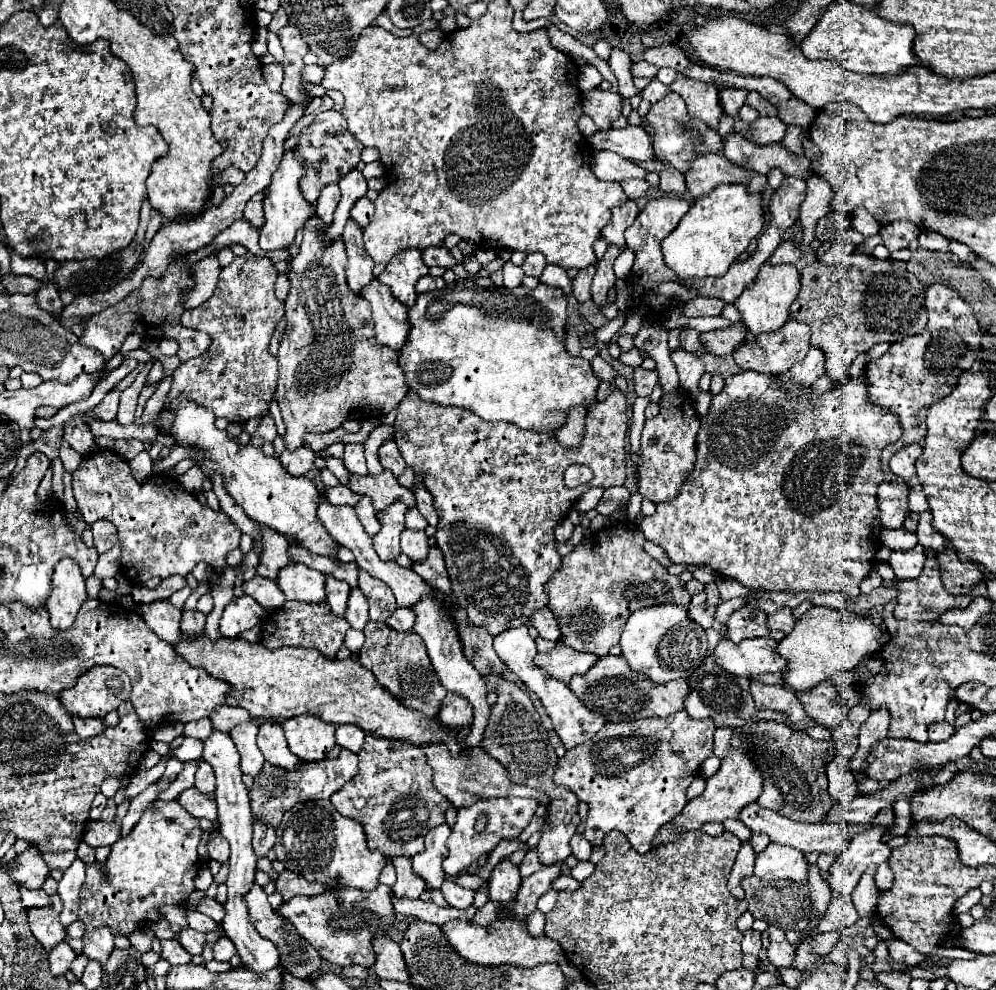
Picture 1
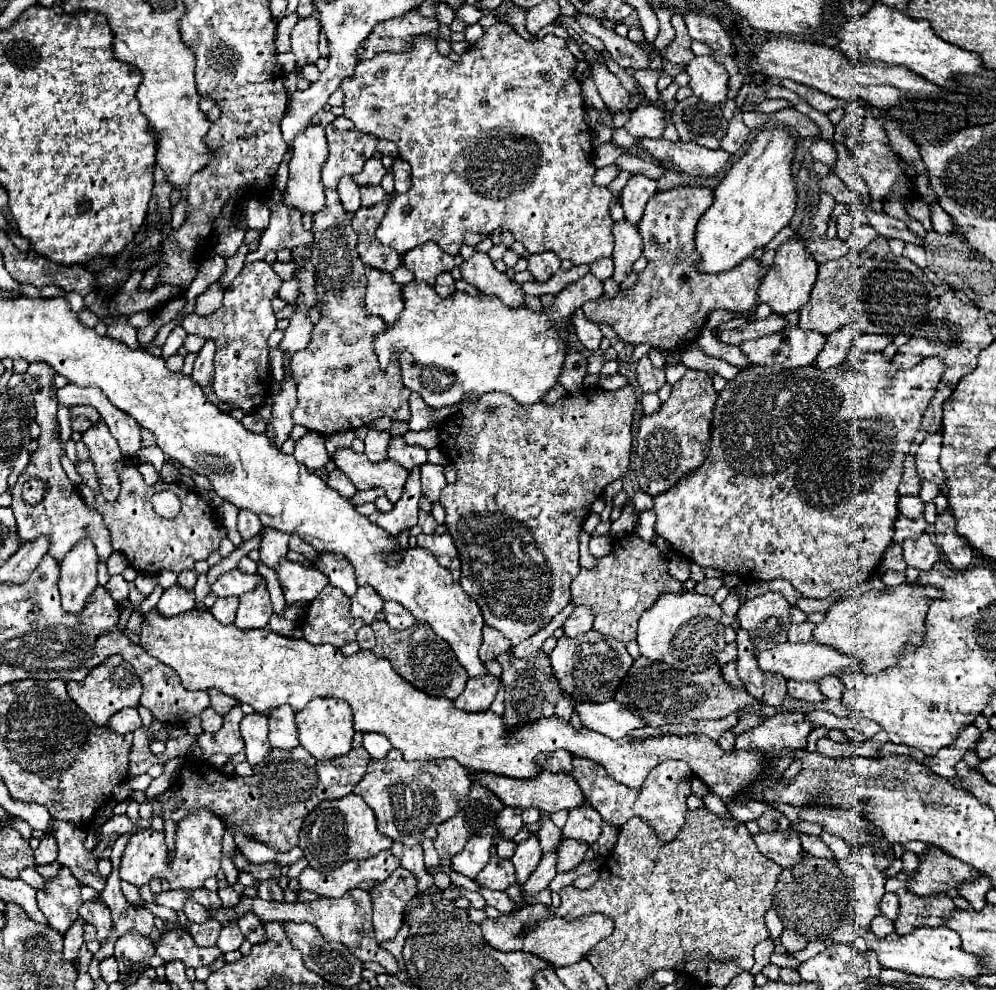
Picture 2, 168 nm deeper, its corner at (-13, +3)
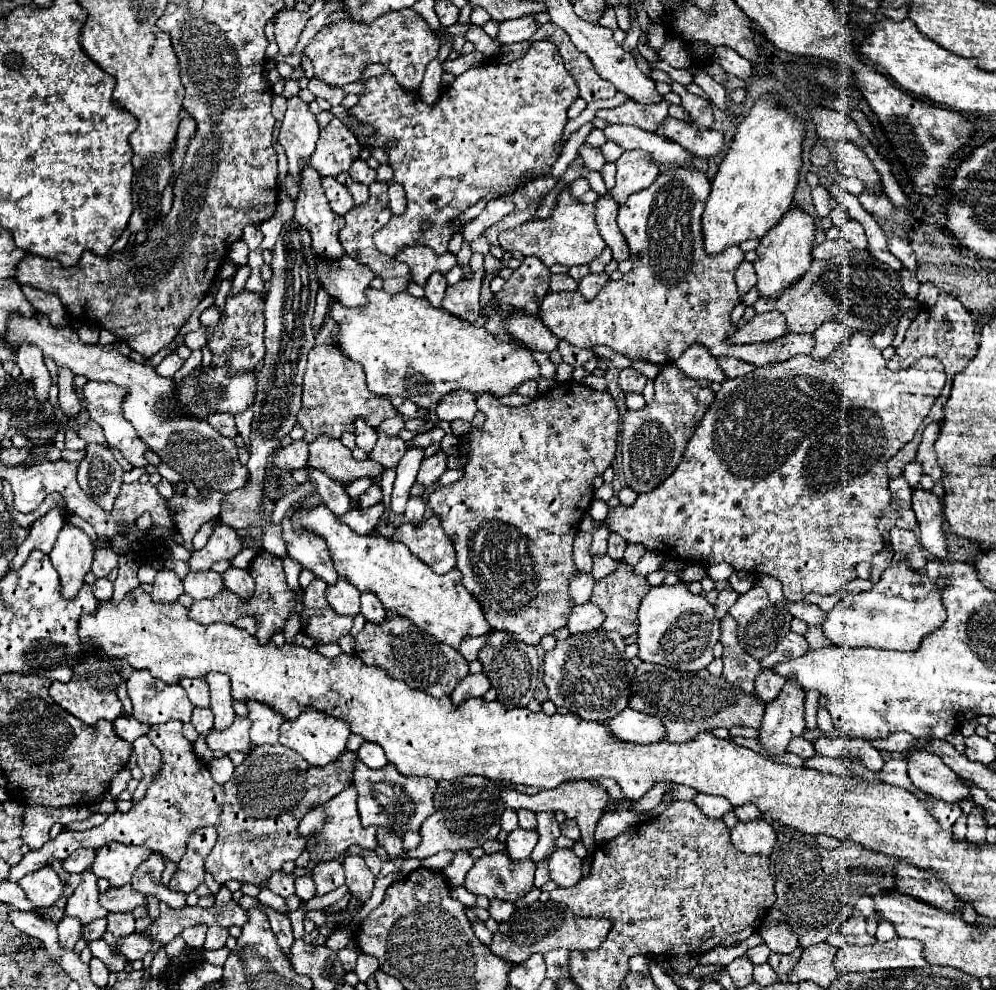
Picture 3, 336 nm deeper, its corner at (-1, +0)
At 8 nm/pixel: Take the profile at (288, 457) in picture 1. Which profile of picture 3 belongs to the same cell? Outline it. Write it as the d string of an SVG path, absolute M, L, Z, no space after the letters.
M293 441L287 447L281 447L273 457L273 465L283 471L293 471L307 467L309 463L309 445L305 441Z

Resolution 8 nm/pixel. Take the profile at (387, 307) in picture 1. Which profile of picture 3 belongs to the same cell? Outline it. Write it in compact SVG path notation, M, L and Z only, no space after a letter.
M347 255L339 259L339 263L319 263L319 279L327 287L327 291L345 307L365 307L369 283L373 281L375 273L349 259Z

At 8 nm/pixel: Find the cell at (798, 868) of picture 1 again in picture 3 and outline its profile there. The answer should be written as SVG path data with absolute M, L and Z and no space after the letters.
M765 819L749 821L749 823L739 821L731 829L731 841L743 853L755 853L755 855L769 857L777 843L777 833Z

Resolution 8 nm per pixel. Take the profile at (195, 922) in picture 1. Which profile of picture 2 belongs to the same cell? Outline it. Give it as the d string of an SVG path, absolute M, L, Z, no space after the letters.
M191 898L185 900L183 912L185 912L185 916L187 916L189 922L207 922L209 920L209 910L205 910L199 902L195 902Z

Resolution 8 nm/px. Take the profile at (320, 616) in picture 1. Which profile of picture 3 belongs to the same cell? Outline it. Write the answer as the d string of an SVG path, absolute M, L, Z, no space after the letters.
M315 579L303 595L301 629L305 635L315 639L315 647L337 643L353 627L353 617L341 617L329 607L325 599L325 589L327 585L321 579Z

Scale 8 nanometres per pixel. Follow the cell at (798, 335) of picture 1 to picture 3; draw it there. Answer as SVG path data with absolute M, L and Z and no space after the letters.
M667 169L663 171L655 183L643 191L631 193L627 203L619 207L617 223L621 233L625 235L633 269L623 275L619 281L607 281L605 287L593 301L585 301L575 293L549 293L541 303L541 321L553 331L555 337L569 341L575 347L589 349L593 345L607 345L613 351L631 357L643 359L657 365L667 365L679 359L679 355L693 343L703 343L713 357L737 357L755 367L767 363L781 363L793 359L795 355L809 355L813 351L813 335L785 333L783 337L767 343L755 345L729 345L725 339L732 335L736 328L730 320L731 312L740 302L737 285L733 275L739 263L745 259L745 253L735 245L725 249L719 255L707 255L703 251L703 235L701 235L701 213L705 201L709 197L711 183L709 179L695 169Z

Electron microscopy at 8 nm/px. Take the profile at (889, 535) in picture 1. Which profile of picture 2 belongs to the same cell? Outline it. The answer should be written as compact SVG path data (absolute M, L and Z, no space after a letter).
M899 516L895 522L895 542L903 542L907 538L921 536L925 532L925 528L927 528L927 522L923 516L919 516L919 518Z

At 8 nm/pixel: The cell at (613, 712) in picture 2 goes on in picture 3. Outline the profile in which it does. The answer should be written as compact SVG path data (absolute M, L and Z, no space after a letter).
M629 707L603 725L611 731L613 737L621 739L623 743L655 743L663 739L663 725L659 717Z

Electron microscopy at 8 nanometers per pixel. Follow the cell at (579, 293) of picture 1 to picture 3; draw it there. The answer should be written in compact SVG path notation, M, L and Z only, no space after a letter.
M607 247L599 257L595 257L591 263L589 263L589 271L591 273L603 273L605 265L611 261L611 249Z

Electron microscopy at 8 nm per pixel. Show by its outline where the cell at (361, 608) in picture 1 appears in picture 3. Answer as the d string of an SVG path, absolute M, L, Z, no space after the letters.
M341 577L335 585L327 587L325 597L327 597L329 605L343 617L355 617L361 611L361 607L359 607L361 593L355 591L355 587L351 583L347 583L345 579L341 579Z

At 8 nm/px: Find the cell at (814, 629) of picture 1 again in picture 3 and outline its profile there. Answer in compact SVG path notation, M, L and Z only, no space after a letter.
M905 561L893 563L883 577L863 593L845 595L821 623L823 635L833 645L841 647L873 647L893 651L915 651L929 631L935 631L947 619L941 603L943 581L929 581L911 571Z

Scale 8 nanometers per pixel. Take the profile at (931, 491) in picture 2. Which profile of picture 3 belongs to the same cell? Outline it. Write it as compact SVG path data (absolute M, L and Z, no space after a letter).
M911 461L911 463L907 463L907 467L905 467L905 471L903 471L903 477L907 479L907 483L911 485L911 487L917 487L919 485L919 479L921 479L921 465L917 463L917 461Z

